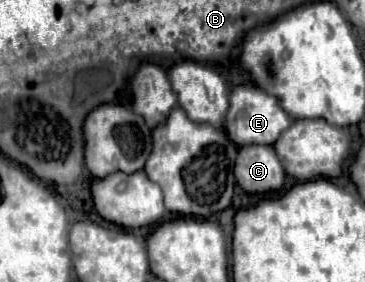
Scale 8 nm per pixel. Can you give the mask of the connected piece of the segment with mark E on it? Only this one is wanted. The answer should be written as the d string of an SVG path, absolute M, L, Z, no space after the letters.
M237 86L237 88L233 88L229 104L231 106L229 106L229 112L227 112L225 130L227 130L227 136L237 146L249 146L249 144L271 146L271 144L277 142L277 136L281 136L281 132L285 132L285 128L289 128L289 124L293 122L289 118L289 114L277 104L277 100L273 100L273 96L265 94L257 86Z

